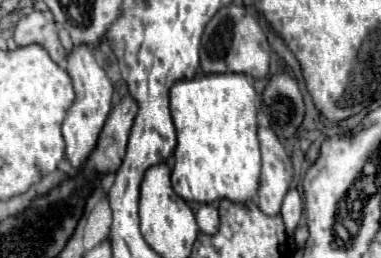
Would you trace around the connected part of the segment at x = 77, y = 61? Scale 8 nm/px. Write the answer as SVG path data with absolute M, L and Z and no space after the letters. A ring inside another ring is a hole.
M73 46L71 52L67 54L67 72L73 80L73 88L77 94L75 104L71 106L65 122L63 122L63 138L67 144L65 156L69 158L69 162L73 164L73 168L81 168L83 162L87 160L87 156L91 154L91 150L97 144L99 132L105 124L105 118L111 110L111 96L113 96L113 86L105 74L105 70L97 64L95 60L95 50L91 46Z

